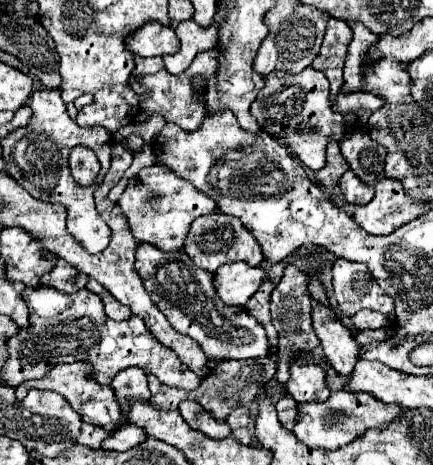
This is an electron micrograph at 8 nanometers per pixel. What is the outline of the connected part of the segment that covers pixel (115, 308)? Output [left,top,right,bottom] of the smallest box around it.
[86,278,132,320]

